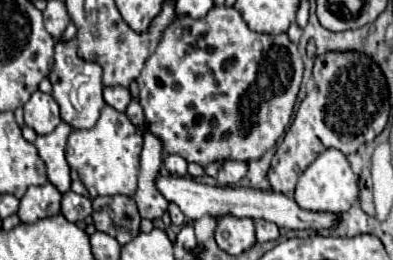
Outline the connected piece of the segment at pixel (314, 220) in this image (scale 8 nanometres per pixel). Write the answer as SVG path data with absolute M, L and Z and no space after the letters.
M158 177L156 185L160 193L168 201L174 201L182 209L186 219L192 221L204 215L212 215L216 219L232 215L232 217L266 219L286 229L316 229L316 231L328 229L336 221L336 215L332 213L314 213L300 209L292 197L286 197L284 193L276 193L276 191L262 191L254 187L210 187L210 185L200 185L190 177Z

